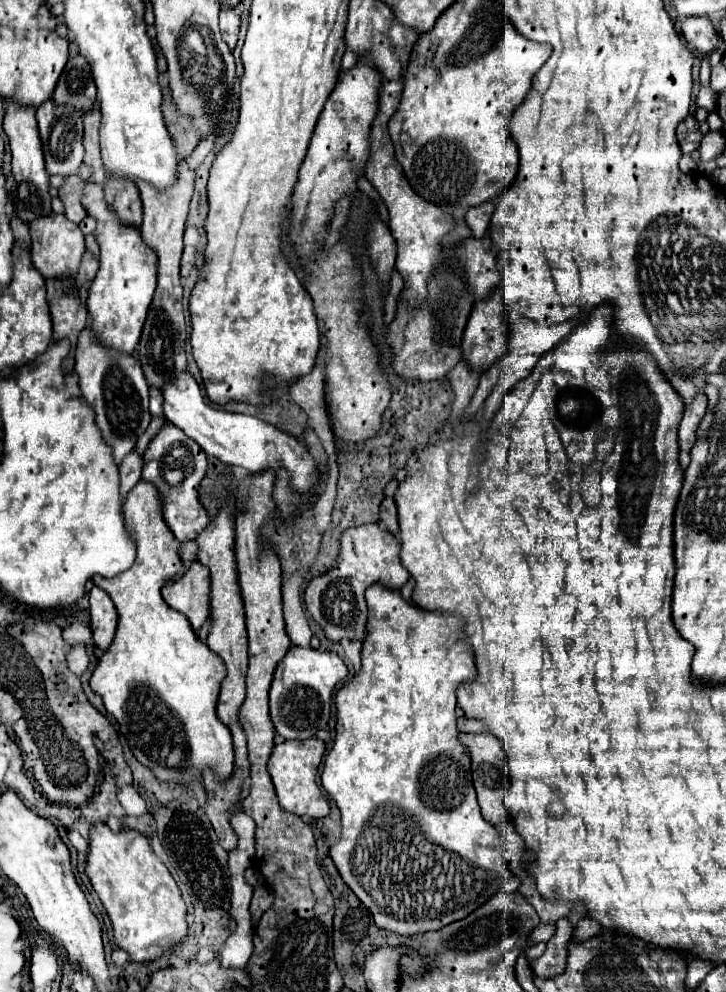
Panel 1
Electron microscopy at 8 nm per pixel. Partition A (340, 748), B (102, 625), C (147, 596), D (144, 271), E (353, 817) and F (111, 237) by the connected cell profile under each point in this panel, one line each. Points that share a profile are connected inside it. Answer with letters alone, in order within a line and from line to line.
A E
B
C
D F

